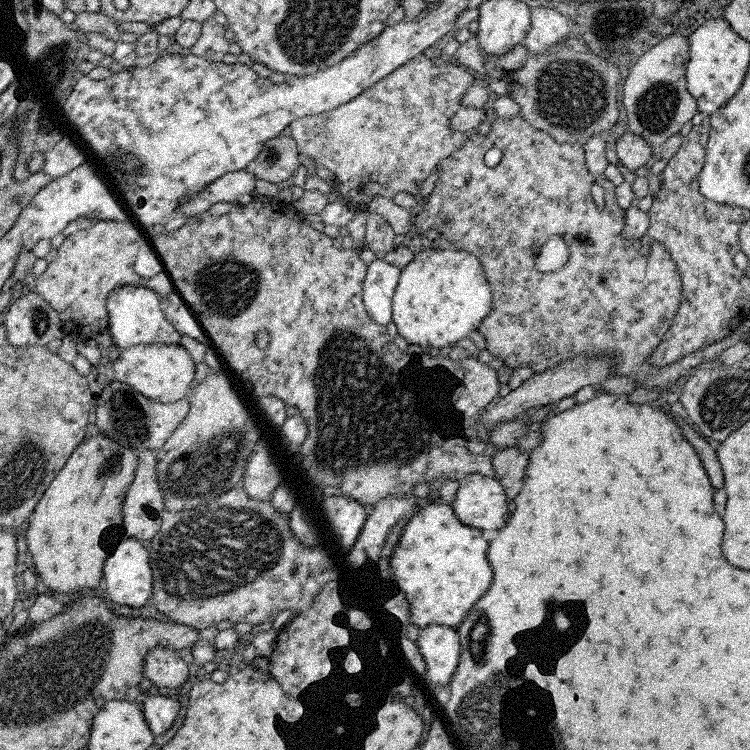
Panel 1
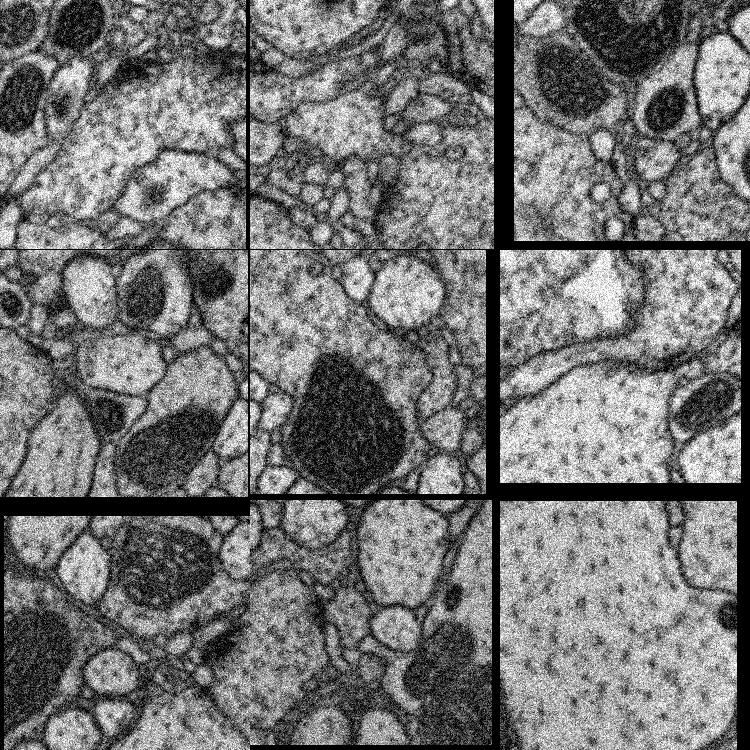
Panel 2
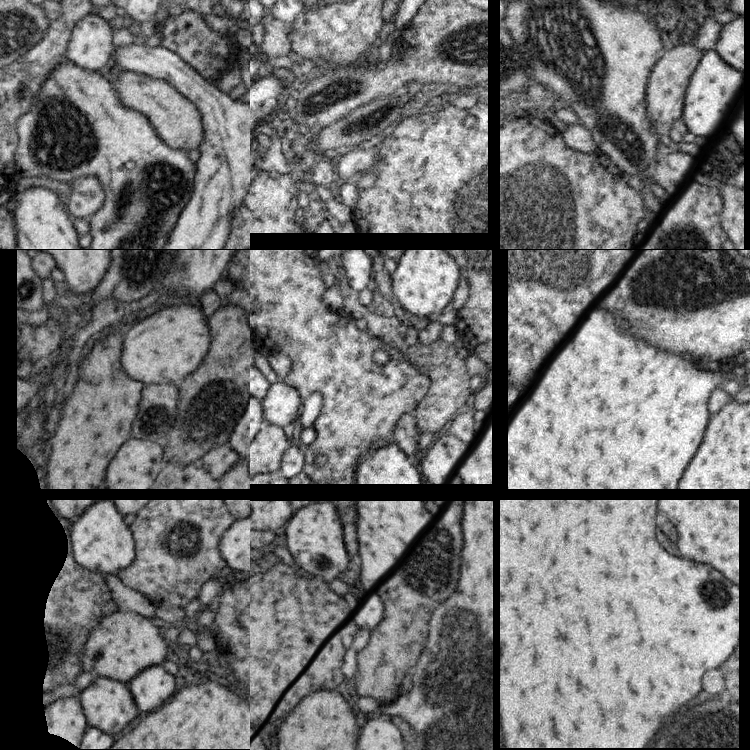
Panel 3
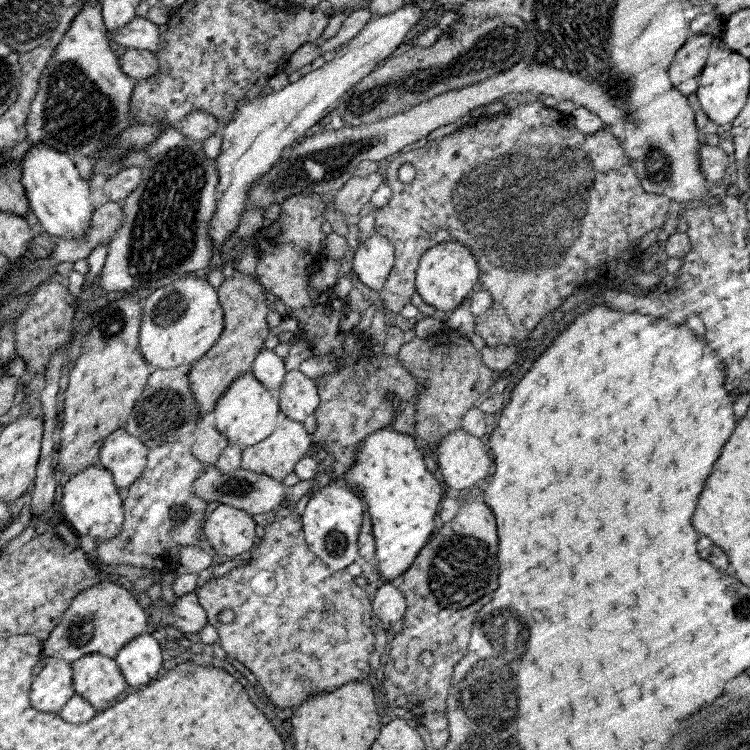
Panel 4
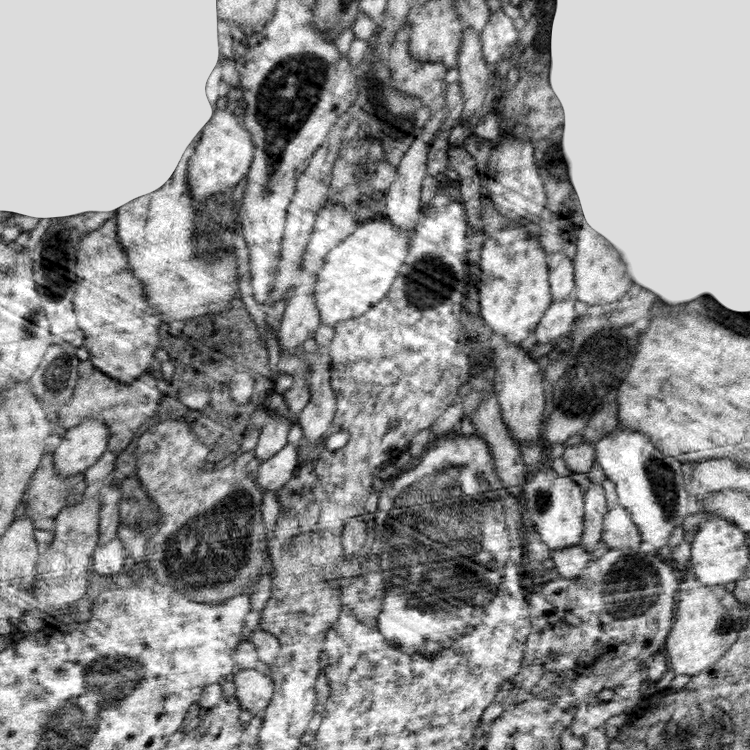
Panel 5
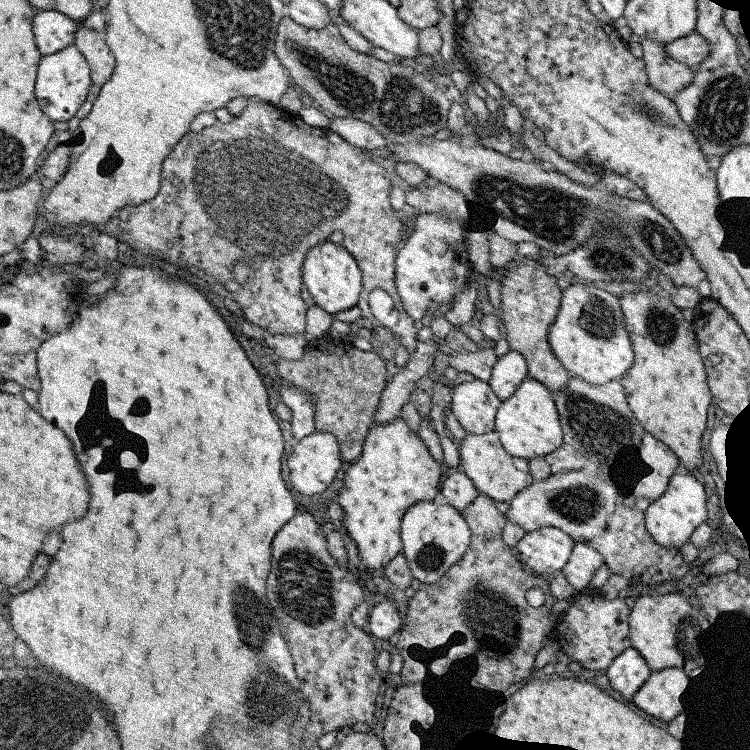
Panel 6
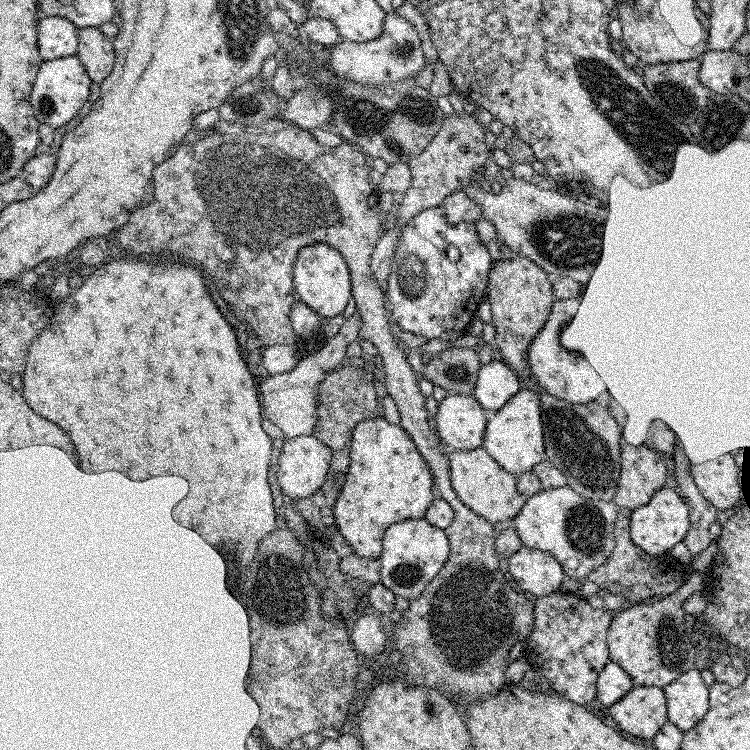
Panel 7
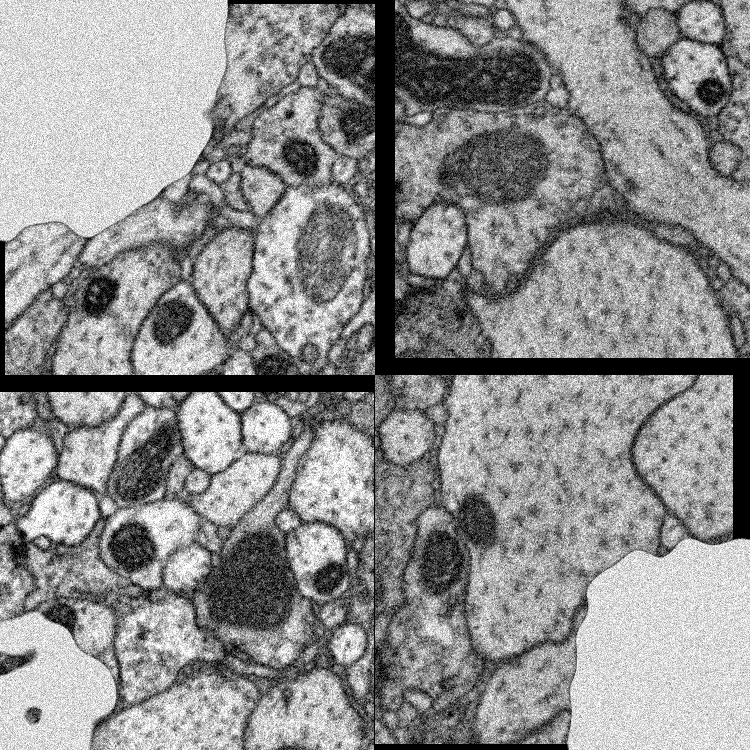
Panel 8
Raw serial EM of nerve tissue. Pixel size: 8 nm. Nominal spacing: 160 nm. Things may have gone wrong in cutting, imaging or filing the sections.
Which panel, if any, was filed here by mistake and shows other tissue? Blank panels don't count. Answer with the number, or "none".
5

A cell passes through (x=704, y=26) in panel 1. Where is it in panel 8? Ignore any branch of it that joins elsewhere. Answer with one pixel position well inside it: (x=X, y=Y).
(x=696, y=72)

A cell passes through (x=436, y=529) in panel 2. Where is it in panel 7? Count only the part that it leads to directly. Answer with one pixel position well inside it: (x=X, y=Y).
(x=389, y=482)

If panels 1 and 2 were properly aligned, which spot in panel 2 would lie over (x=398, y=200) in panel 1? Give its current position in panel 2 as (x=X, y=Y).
(x=388, y=198)

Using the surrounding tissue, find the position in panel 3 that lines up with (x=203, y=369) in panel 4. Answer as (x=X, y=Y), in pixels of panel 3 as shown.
(x=204, y=379)

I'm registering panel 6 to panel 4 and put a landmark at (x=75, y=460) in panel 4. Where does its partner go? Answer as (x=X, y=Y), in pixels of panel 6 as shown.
(x=694, y=479)

